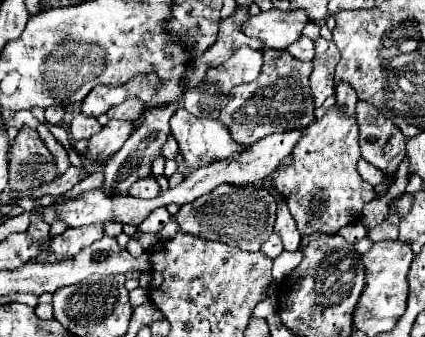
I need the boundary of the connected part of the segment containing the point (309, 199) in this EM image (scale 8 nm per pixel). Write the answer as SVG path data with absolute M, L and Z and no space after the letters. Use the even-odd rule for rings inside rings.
M334 106L320 120L314 120L312 126L302 132L302 138L292 150L294 162L274 172L272 178L276 190L286 200L300 234L338 234L342 226L360 218L362 206L376 198L376 194L374 186L364 182L356 170L360 160L356 120L344 116L338 106Z

